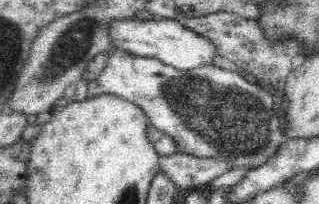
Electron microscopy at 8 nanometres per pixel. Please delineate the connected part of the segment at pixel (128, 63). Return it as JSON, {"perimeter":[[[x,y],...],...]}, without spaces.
{"perimeter":[[[110,47],[107,51],[108,61],[104,69],[96,79],[87,82],[88,96],[112,94],[136,104],[148,116],[150,125],[176,141],[180,152],[200,158],[222,158],[230,162],[230,169],[246,168],[248,171],[267,162],[277,152],[280,144],[287,140],[284,129],[281,128],[281,109],[272,100],[272,91],[263,90],[254,84],[252,78],[247,78],[242,73],[214,65],[200,65],[196,69],[184,71],[164,65],[156,58],[138,57],[120,48]]]}

